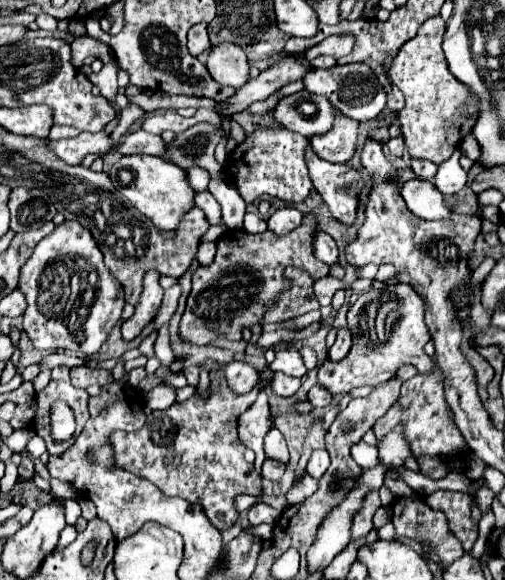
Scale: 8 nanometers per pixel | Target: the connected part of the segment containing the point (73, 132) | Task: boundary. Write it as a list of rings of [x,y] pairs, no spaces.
[[[53,126],[51,128],[51,134],[49,134],[49,140],[61,140],[61,138],[75,138],[79,136],[81,130],[77,128],[71,128],[71,126]]]

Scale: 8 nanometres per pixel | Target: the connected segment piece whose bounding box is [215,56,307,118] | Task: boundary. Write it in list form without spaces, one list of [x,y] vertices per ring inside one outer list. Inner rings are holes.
[[[297,56],[283,58],[273,68],[267,68],[265,72],[261,72],[255,80],[245,82],[235,92],[233,98],[225,100],[223,104],[217,104],[215,112],[219,112],[221,116],[229,116],[231,118],[233,114],[247,110],[253,102],[267,100],[275,90],[283,88],[285,84],[289,84],[289,82],[293,82],[297,78],[303,78],[305,72],[307,72],[307,68],[303,64],[297,64],[295,58]]]

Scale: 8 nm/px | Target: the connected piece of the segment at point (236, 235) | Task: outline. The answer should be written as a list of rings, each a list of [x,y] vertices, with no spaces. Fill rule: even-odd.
[[[305,214],[303,224],[281,238],[269,230],[261,234],[249,234],[245,230],[227,230],[217,240],[215,262],[207,268],[199,266],[193,274],[193,290],[189,294],[187,308],[179,324],[181,338],[191,344],[207,344],[217,338],[241,340],[241,328],[257,324],[265,308],[275,302],[275,294],[287,288],[287,280],[283,280],[283,270],[289,264],[301,266],[315,278],[327,276],[329,266],[317,260],[313,254],[313,236],[317,228],[317,218],[313,214]],[[229,300],[239,304],[239,308],[233,310]]]

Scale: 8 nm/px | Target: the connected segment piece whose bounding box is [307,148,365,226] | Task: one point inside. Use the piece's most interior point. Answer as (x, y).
(340, 186)

